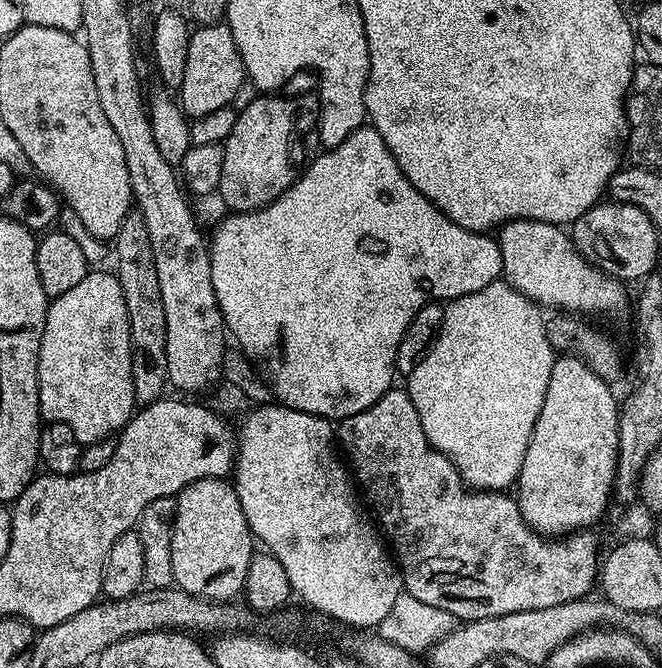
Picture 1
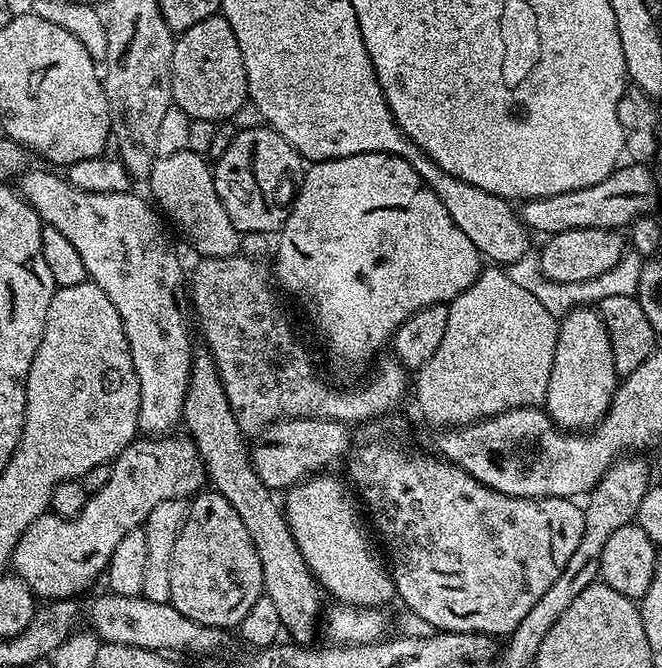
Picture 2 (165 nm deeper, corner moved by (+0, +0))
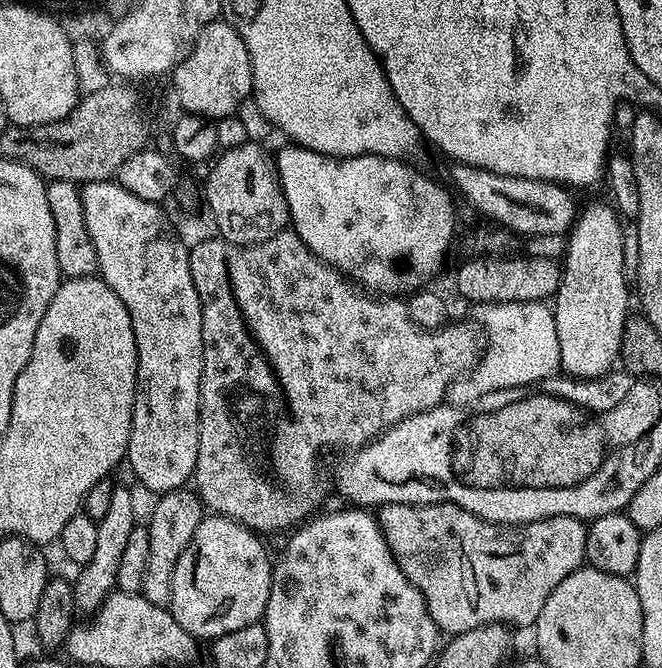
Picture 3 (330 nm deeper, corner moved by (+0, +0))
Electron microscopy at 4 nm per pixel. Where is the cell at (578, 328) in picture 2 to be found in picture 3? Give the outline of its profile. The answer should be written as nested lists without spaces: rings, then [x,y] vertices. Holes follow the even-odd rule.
[[[592,204],[588,209],[581,211],[576,217],[575,224],[567,233],[568,249],[564,252],[562,259],[562,271],[560,273],[560,285],[554,297],[554,311],[556,314],[556,329],[558,330],[558,346],[560,347],[560,367],[567,375],[577,380],[597,380],[600,376],[607,376],[609,372],[617,367],[620,359],[620,339],[624,333],[624,323],[628,320],[630,309],[628,309],[628,296],[630,300],[630,280],[624,277],[624,228],[621,217],[615,207],[608,204]]]

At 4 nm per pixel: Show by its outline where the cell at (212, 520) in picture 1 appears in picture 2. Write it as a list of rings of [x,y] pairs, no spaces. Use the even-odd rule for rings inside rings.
[[[204,490],[191,497],[186,522],[178,534],[178,542],[174,542],[174,554],[170,562],[170,602],[186,618],[211,628],[235,629],[246,618],[250,608],[264,595],[264,579],[262,578],[262,562],[258,562],[258,554],[254,550],[254,542],[250,542],[250,534],[246,534],[246,526],[242,526],[242,518],[238,518],[238,510],[222,498],[215,490]]]

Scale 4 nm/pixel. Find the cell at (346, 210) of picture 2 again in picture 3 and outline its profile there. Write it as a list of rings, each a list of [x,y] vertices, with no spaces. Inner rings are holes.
[[[287,146],[280,153],[275,153],[276,172],[280,176],[280,188],[284,192],[284,197],[288,203],[288,215],[290,224],[302,242],[320,260],[330,267],[336,268],[349,280],[355,282],[360,288],[372,294],[411,294],[423,289],[424,284],[440,267],[444,264],[444,255],[448,252],[448,247],[452,244],[452,231],[456,228],[456,208],[452,205],[453,193],[447,187],[443,188],[436,180],[431,180],[428,176],[423,176],[418,169],[412,168],[411,163],[403,160],[391,160],[385,156],[327,156],[321,152],[315,152],[309,148],[299,146]]]

